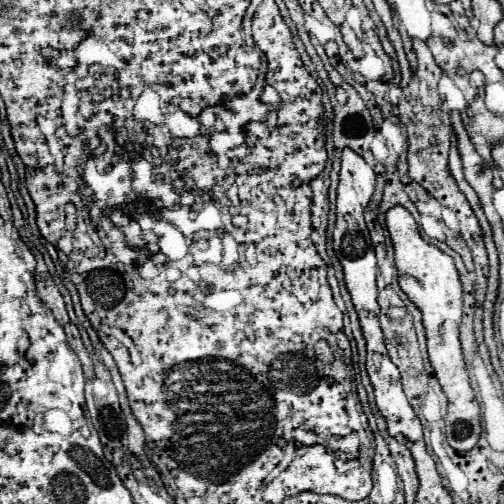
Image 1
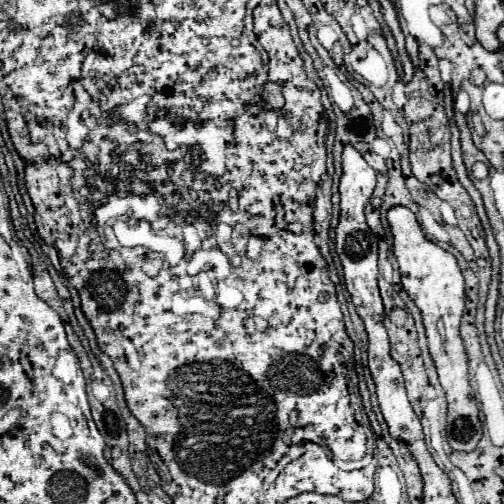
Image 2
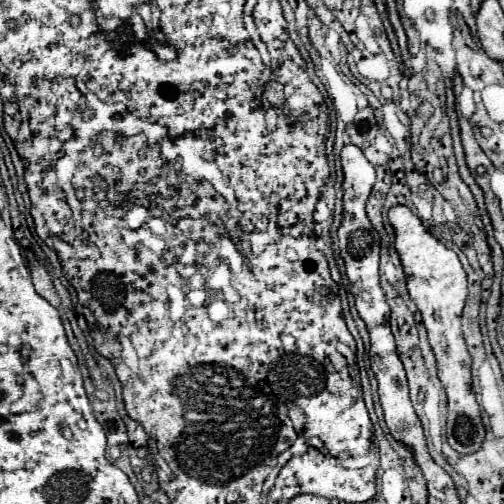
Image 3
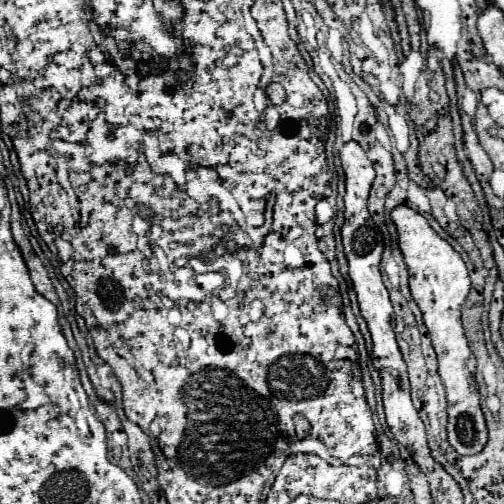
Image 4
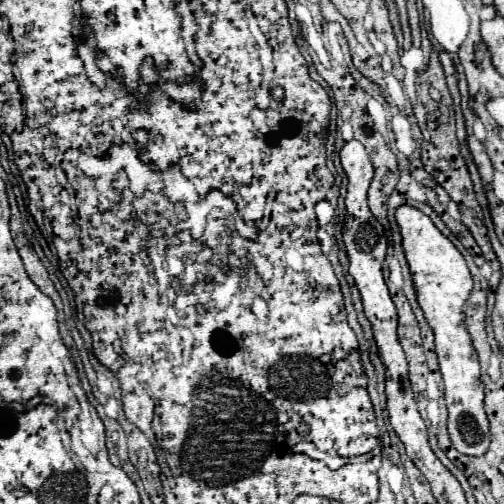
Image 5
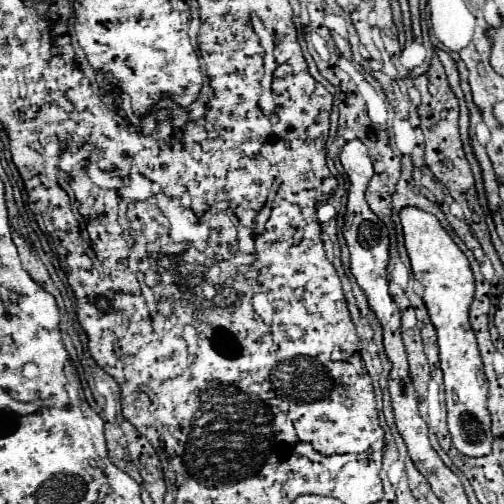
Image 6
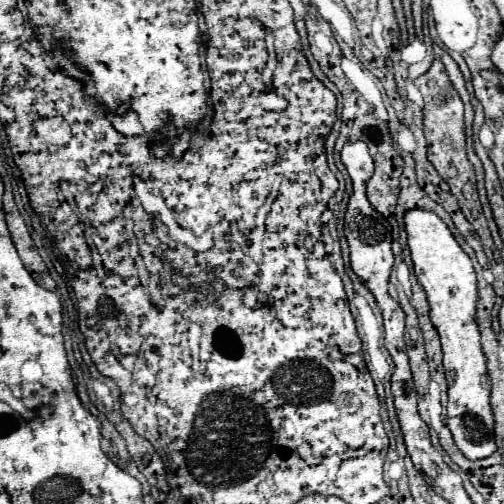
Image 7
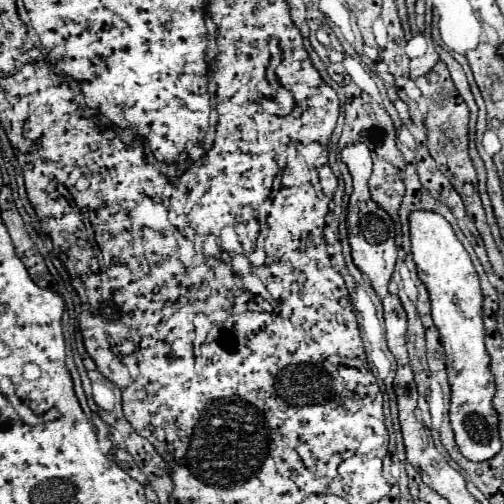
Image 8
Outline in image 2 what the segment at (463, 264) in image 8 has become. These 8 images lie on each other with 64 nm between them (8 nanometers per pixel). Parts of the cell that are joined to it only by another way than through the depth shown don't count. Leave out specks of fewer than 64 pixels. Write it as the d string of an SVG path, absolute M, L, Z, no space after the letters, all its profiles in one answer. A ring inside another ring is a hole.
M394 206L388 210L388 222L394 234L394 254L400 266L400 284L414 300L422 312L428 346L432 360L438 370L438 378L448 398L448 442L454 450L472 452L482 438L482 424L478 418L478 404L472 396L472 386L468 378L468 356L464 342L460 338L460 318L464 314L466 294L464 276L458 268L454 254L440 248L436 242L428 240L418 224L414 212L406 206Z

